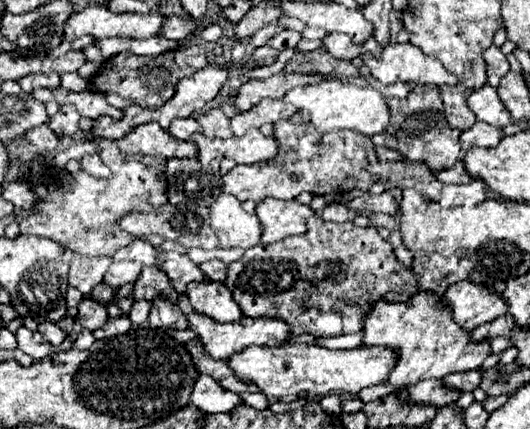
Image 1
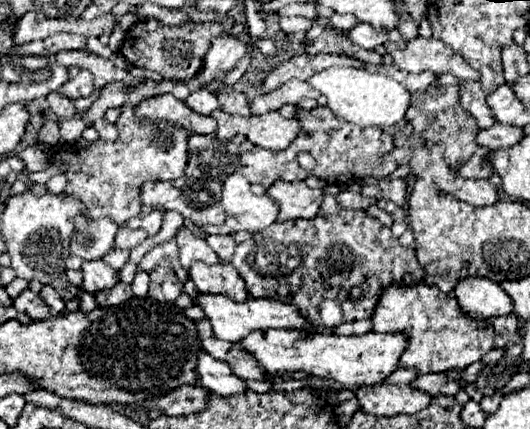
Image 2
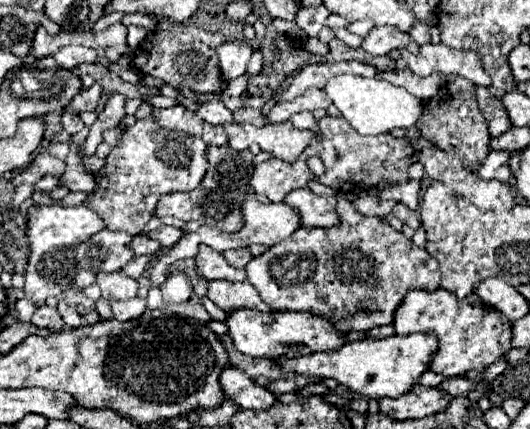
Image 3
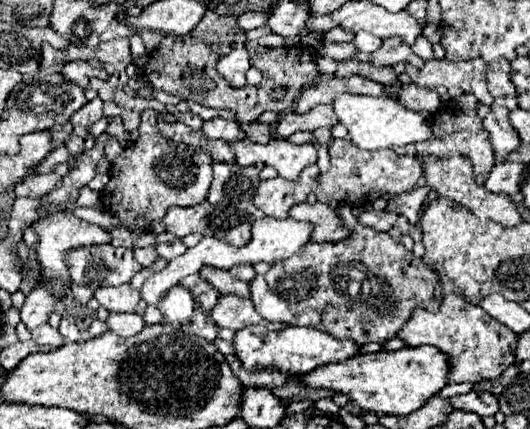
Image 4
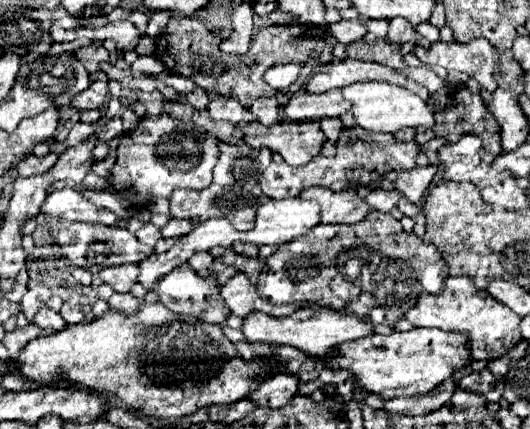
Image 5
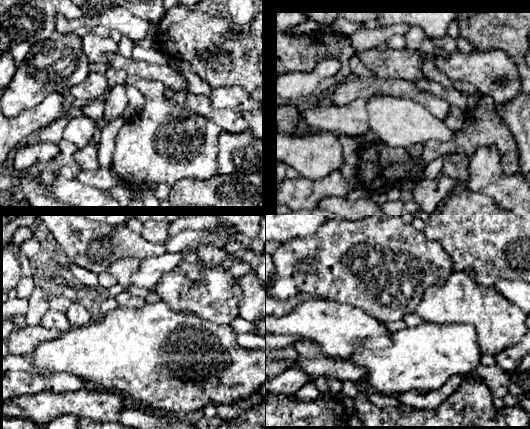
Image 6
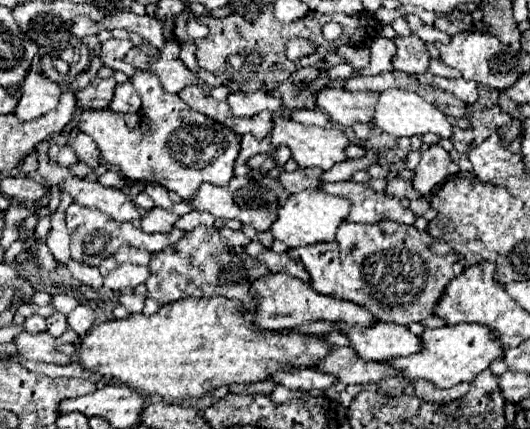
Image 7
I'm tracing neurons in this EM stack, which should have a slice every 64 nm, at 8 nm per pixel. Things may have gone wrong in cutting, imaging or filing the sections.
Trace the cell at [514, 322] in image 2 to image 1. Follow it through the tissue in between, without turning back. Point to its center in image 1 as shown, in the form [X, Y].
[498, 332]

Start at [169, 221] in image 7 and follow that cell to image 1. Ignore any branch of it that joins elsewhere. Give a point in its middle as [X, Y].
[122, 272]

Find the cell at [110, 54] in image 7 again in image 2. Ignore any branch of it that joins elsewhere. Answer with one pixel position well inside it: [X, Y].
[64, 42]

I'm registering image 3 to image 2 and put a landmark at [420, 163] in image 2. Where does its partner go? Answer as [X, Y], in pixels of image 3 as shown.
[429, 169]

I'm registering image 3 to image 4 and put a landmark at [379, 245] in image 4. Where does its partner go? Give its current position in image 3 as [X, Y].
[380, 229]

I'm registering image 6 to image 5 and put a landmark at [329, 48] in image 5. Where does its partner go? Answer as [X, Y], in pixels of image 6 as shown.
[341, 61]

